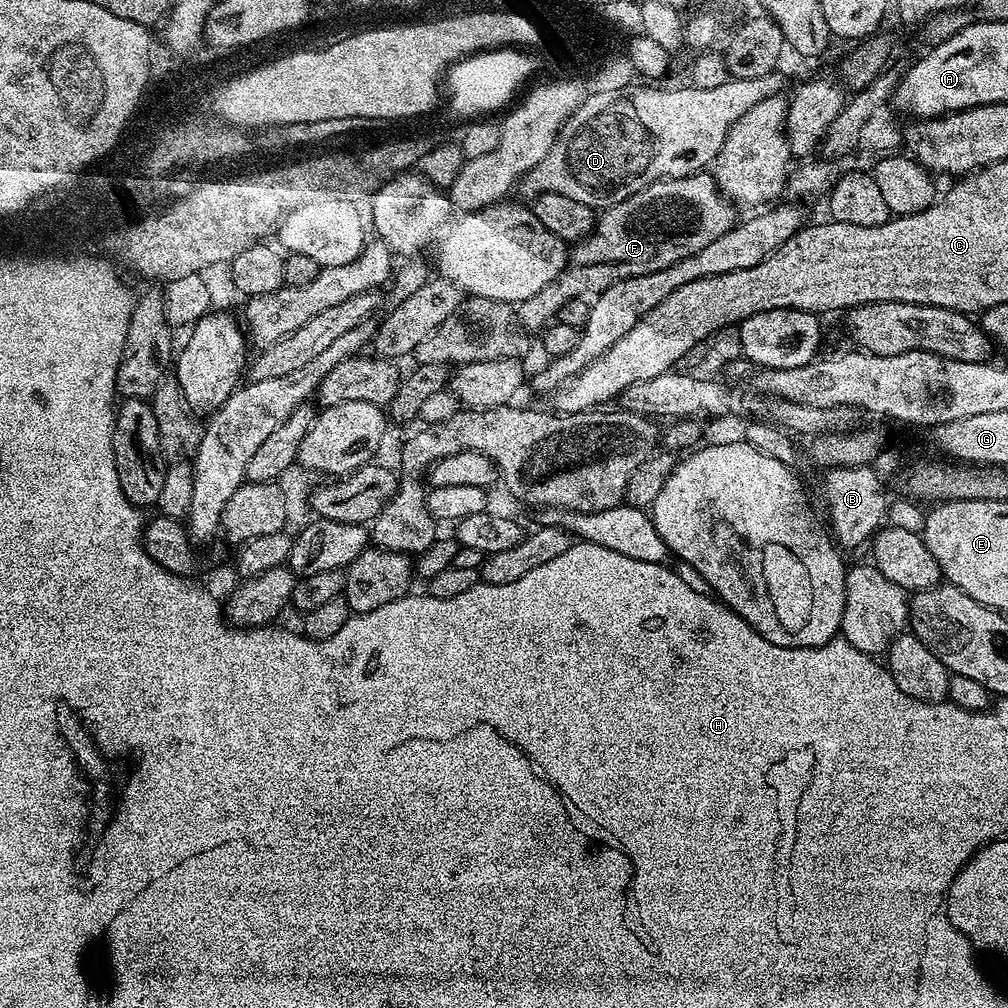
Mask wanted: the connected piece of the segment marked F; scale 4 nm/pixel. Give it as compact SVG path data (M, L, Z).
M708 170L646 186L638 194L599 213L595 228L571 249L568 263L558 278L549 280L538 294L515 305L517 325L528 334L543 333L570 298L605 292L614 282L654 274L654 270L666 270L666 266L698 254L714 238L722 238L726 230L733 228L738 220L735 211L720 193L715 175Z

